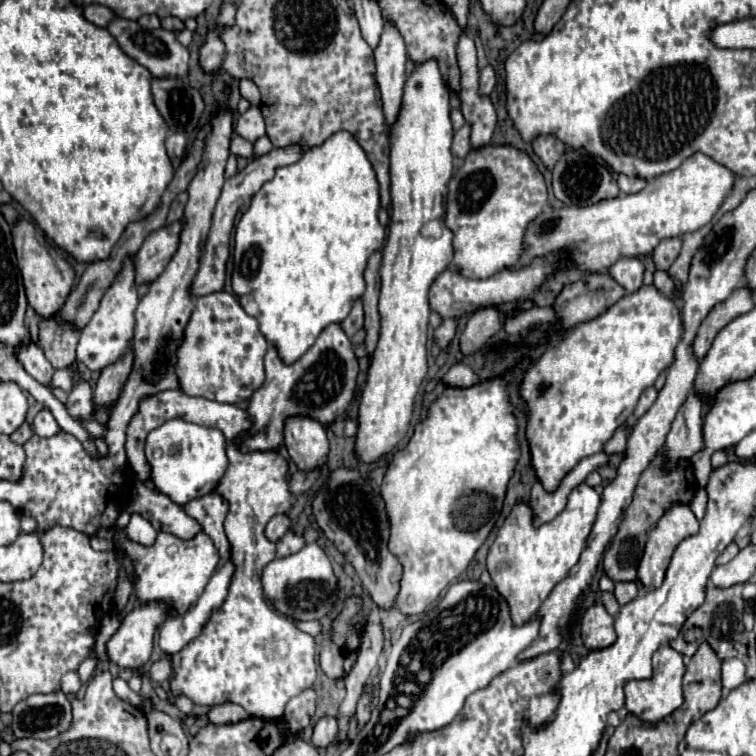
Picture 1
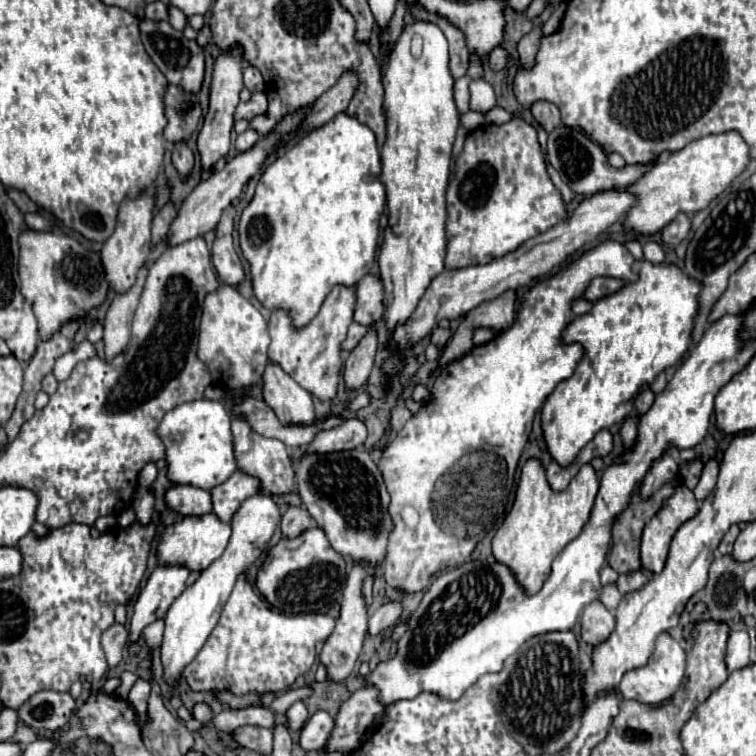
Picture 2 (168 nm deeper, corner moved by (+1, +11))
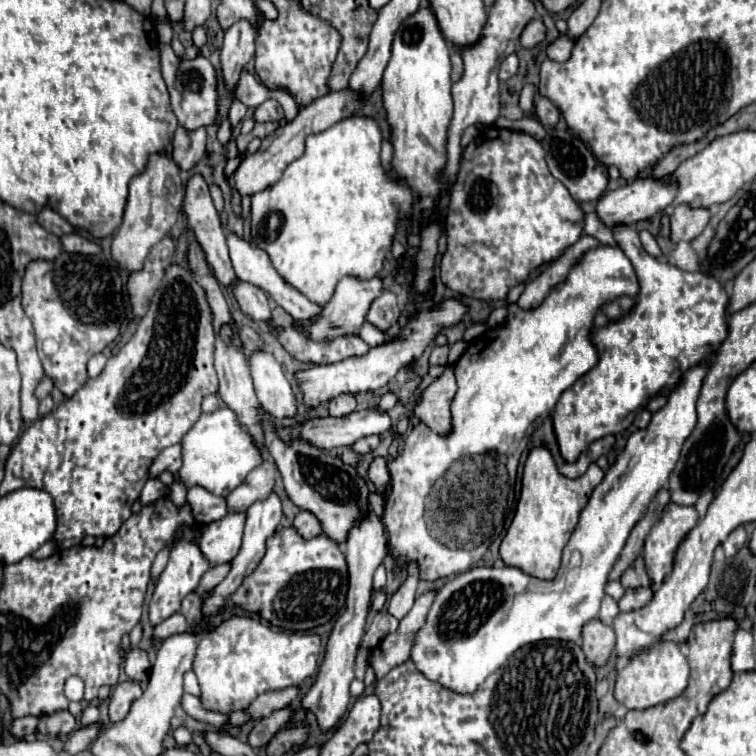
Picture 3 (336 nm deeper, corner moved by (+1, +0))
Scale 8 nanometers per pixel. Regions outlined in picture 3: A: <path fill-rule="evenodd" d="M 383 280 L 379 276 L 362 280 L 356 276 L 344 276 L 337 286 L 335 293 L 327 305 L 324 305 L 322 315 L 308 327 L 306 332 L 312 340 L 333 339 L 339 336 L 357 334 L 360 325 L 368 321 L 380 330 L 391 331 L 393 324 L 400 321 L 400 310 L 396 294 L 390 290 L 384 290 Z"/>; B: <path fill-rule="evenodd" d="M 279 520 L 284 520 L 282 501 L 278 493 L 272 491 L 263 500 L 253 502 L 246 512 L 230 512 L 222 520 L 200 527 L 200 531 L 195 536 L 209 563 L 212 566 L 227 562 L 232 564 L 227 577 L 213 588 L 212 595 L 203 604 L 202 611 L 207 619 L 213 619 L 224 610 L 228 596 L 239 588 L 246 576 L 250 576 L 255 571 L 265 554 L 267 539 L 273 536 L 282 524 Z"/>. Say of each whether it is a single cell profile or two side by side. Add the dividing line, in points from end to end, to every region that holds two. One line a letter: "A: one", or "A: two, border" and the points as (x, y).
A: two, border (384, 290), (370, 304), (365, 316), (366, 320)
B: two, border (246, 512), (240, 548), (231, 561)

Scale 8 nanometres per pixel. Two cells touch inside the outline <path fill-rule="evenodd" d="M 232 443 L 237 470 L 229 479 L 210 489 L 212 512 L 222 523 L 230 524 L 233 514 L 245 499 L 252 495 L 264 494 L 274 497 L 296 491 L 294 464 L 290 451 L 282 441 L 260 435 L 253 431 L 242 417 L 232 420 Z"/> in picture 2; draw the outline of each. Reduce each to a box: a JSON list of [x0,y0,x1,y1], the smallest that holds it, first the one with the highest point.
[[231,417,296,498],[210,471,260,524]]

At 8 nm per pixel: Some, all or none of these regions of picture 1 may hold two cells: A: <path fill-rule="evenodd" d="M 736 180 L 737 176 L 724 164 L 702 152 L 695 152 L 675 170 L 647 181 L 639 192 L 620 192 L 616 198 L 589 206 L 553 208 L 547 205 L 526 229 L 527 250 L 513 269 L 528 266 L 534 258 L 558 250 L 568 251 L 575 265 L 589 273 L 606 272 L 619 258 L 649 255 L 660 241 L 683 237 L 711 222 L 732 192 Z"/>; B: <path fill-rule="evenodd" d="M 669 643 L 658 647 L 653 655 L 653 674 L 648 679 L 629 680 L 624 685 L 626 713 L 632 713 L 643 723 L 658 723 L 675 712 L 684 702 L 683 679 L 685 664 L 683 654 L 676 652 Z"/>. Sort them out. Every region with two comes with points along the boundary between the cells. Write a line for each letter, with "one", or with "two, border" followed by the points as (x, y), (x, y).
A: one
B: one

